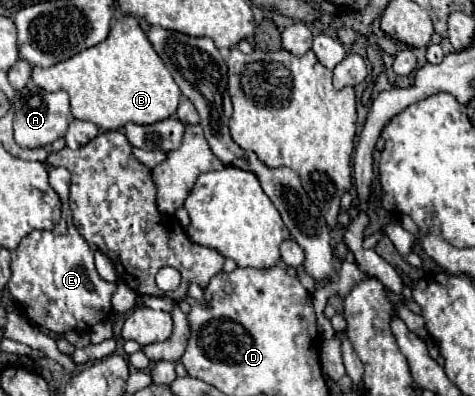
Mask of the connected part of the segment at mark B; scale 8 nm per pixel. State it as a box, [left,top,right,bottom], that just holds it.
[32,16,180,130]

